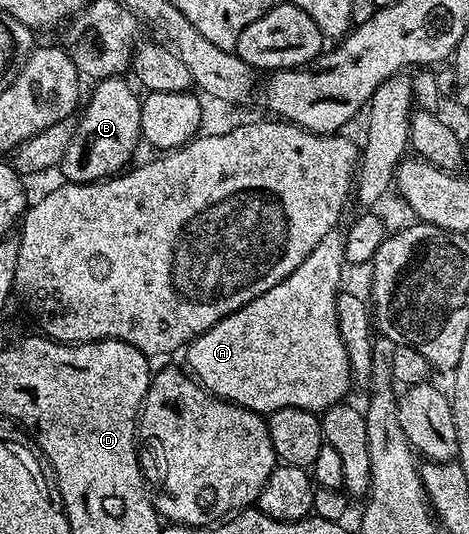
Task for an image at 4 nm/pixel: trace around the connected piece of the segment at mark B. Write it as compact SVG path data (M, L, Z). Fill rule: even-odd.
M115 77L113 79L99 79L93 84L94 92L90 95L90 100L81 108L80 114L74 123L74 132L68 141L68 149L64 149L64 157L60 164L61 178L68 183L100 183L103 179L109 179L127 170L130 158L134 155L138 143L142 139L140 129L140 109L142 99L139 92L133 86L129 87L125 83L125 78Z

